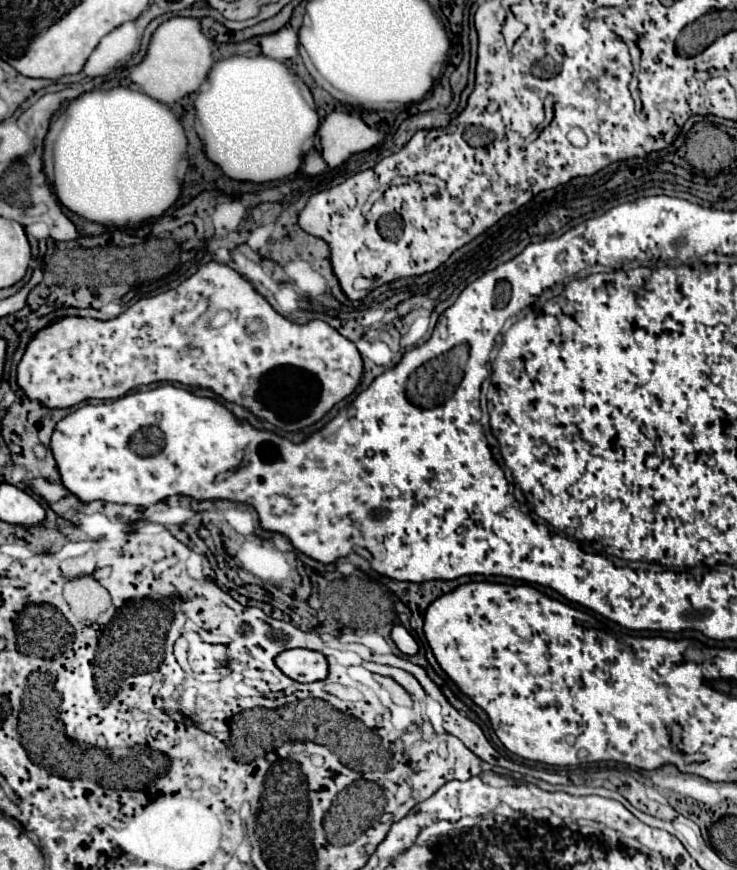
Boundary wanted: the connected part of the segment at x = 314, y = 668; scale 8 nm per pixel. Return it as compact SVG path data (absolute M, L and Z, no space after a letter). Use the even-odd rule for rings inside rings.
M288 649L276 657L276 665L298 683L314 683L328 677L326 655L312 649Z

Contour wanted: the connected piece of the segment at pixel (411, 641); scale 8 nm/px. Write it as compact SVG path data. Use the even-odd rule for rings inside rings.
M394 625L394 629L392 629L392 641L396 643L396 647L398 647L404 655L416 655L416 653L418 653L418 643L416 643L416 639L414 639L402 625Z

